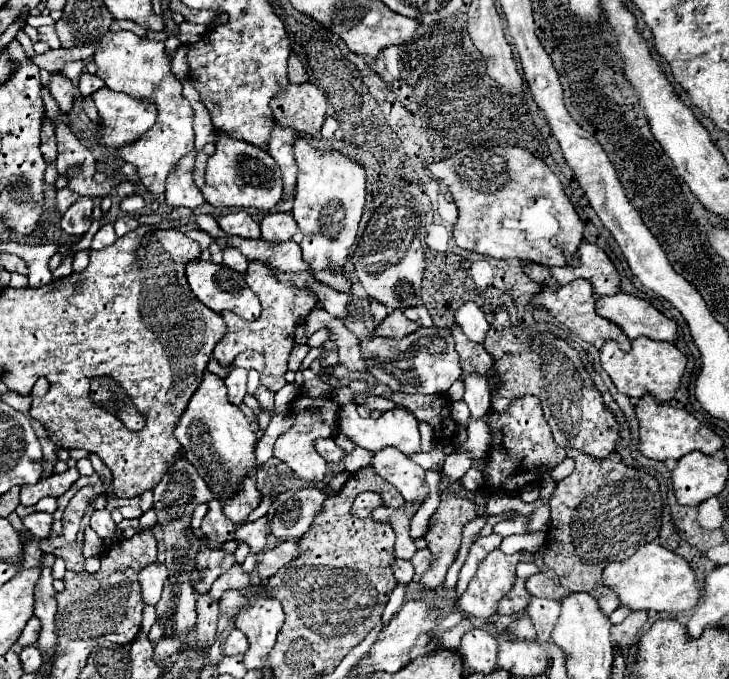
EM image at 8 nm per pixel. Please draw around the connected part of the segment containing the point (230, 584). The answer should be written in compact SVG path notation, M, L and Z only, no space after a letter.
M233 565L227 573L223 573L223 575L213 583L209 595L211 595L211 599L219 601L227 589L235 589L235 591L241 591L241 593L243 593L249 585L251 585L251 579L241 571L241 565Z

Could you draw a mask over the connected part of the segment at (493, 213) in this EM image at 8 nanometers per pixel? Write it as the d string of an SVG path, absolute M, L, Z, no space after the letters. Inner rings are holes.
M467 147L453 153L449 159L429 165L429 171L439 177L451 191L459 209L453 239L461 249L469 249L495 259L521 259L539 265L571 265L577 263L577 247L583 241L583 223L567 199L557 175L533 153L521 147Z

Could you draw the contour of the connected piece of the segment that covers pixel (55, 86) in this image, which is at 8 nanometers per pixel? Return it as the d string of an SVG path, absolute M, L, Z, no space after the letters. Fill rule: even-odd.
M51 73L51 87L49 87L53 99L57 101L59 109L63 113L71 113L73 109L73 99L75 99L75 87L71 83L71 79L63 77L63 75L57 75L57 73Z

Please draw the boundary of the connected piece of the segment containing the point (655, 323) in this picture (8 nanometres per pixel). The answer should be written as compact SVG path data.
M615 293L609 297L599 297L595 309L597 315L617 323L629 339L637 339L641 335L669 343L675 343L677 339L677 325L659 313L651 303L635 295Z

